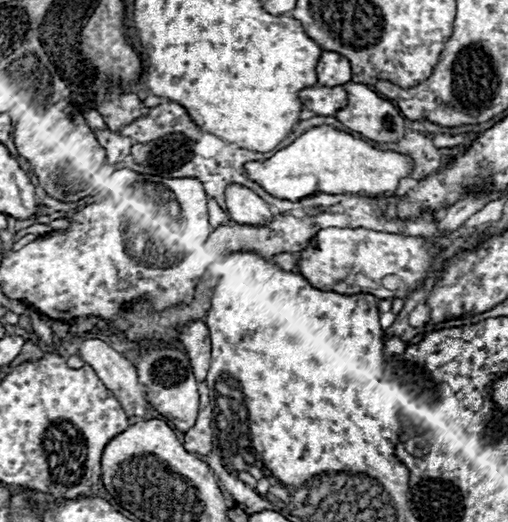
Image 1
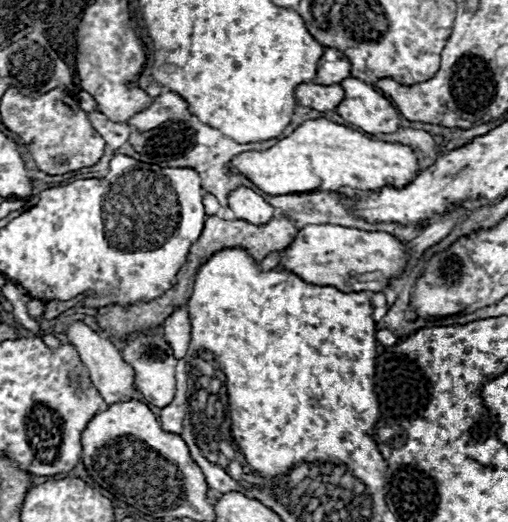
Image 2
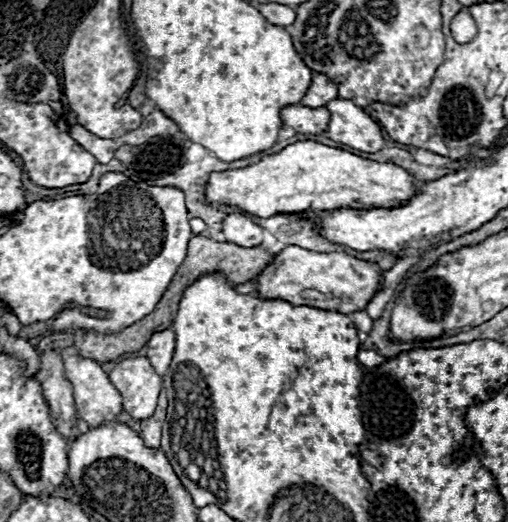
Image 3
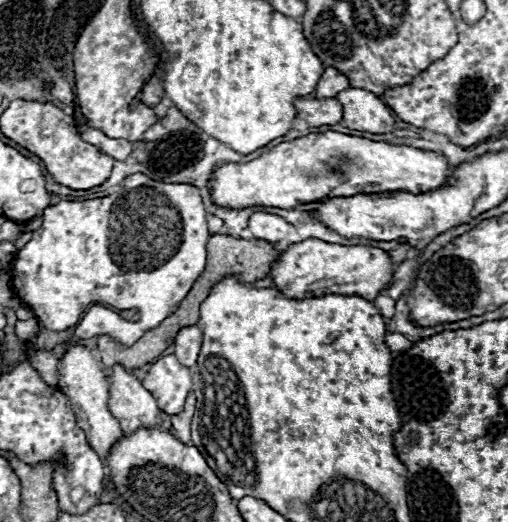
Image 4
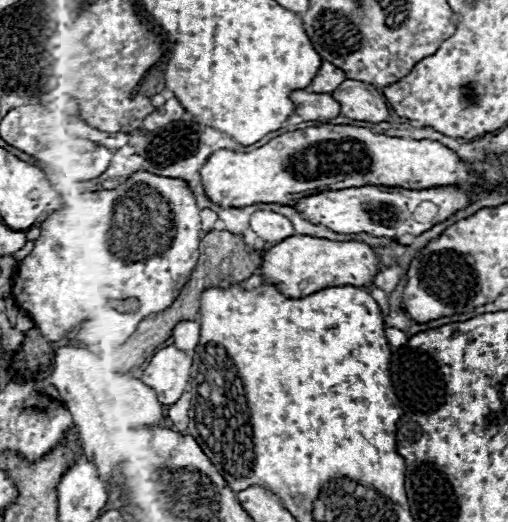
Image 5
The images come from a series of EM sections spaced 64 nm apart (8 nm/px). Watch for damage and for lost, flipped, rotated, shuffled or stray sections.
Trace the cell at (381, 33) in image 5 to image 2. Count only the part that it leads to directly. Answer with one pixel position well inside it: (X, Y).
(388, 2)

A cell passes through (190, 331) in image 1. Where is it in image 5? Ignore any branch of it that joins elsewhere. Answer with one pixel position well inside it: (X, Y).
(187, 333)

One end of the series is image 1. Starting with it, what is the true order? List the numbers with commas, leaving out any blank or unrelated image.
1, 2, 3, 4, 5

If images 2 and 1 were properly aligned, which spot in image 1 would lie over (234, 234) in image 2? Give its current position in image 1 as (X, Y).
(238, 243)

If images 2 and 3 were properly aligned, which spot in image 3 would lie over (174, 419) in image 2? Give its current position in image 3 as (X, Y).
(157, 437)

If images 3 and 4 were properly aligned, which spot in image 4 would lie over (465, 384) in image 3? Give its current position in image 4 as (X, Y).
(495, 364)

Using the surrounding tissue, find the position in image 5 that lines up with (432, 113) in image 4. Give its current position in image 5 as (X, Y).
(431, 106)

